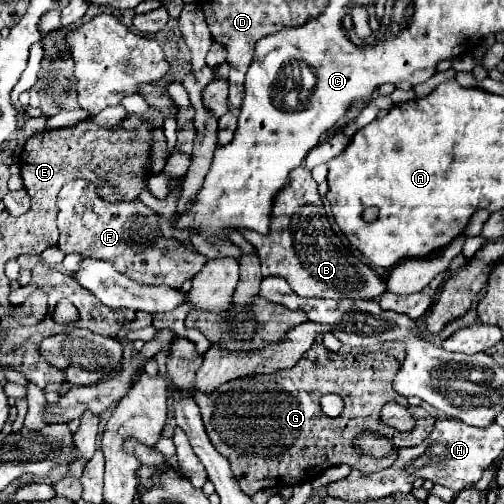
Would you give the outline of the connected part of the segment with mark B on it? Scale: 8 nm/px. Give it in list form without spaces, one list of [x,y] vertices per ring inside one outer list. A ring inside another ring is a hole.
[[[298,167],[290,173],[290,185],[282,189],[274,203],[272,225],[268,235],[244,231],[244,239],[258,251],[262,275],[284,277],[288,285],[300,297],[314,299],[378,299],[386,291],[386,283],[366,263],[350,257],[348,247],[332,233],[324,205],[318,195],[318,185],[306,167]]]

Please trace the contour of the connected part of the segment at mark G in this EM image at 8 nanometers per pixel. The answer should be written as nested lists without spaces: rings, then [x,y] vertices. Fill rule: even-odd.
[[[320,345],[308,349],[292,369],[236,379],[224,383],[212,395],[200,391],[194,391],[192,395],[200,407],[212,445],[230,461],[242,491],[254,495],[260,489],[292,487],[312,481],[326,467],[340,463],[348,463],[364,473],[374,473],[390,467],[396,461],[398,449],[420,445],[432,433],[434,419],[418,419],[416,429],[410,433],[400,433],[380,421],[380,409],[386,401],[396,399],[400,405],[408,407],[406,397],[398,395],[392,387],[398,369],[400,363],[386,353],[354,357],[332,353]],[[326,393],[336,393],[344,399],[344,411],[336,419],[326,417],[320,409],[320,397]],[[360,433],[378,433],[390,439],[394,449],[382,459],[368,457],[354,445],[354,439]]]

